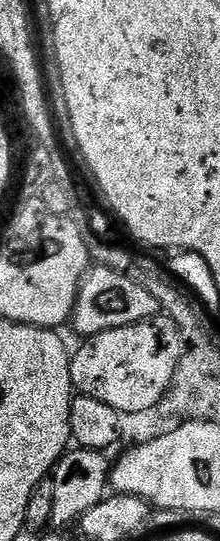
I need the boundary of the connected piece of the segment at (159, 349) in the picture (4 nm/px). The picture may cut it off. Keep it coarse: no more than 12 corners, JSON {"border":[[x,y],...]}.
{"border":[[168,314],[73,353],[73,391],[123,414],[158,407],[184,351]]}

